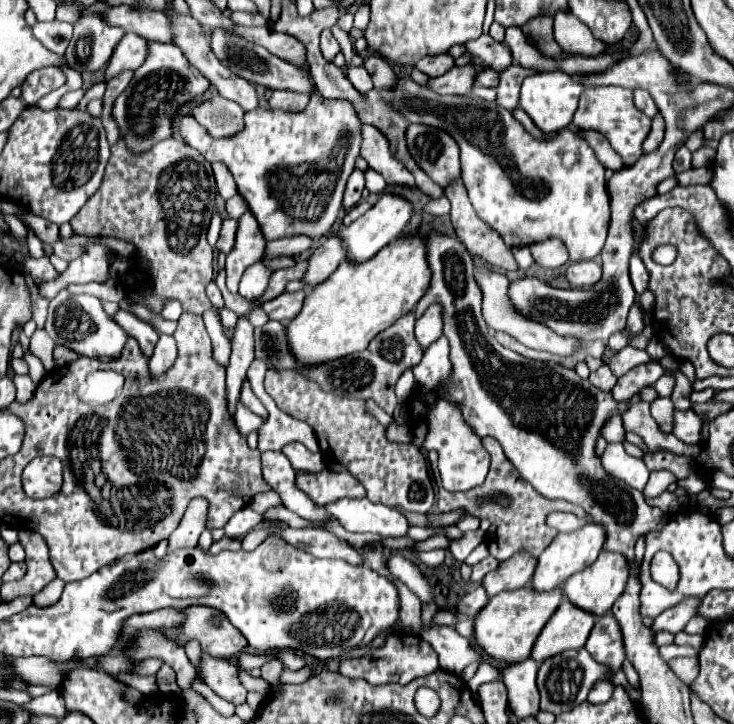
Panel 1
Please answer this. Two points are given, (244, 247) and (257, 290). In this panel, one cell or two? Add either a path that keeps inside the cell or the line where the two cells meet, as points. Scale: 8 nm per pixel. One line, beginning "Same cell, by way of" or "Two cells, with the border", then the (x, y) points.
Two cells, with the border (238, 294), (239, 283), (241, 282), (243, 273), (245, 273), (247, 267), (250, 267), (251, 265), (253, 265), (253, 263), (260, 262)

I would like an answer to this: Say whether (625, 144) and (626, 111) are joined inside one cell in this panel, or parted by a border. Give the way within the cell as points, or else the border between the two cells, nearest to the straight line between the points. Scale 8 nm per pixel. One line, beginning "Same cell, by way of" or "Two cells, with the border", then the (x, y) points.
Same cell, by way of (624, 129)

